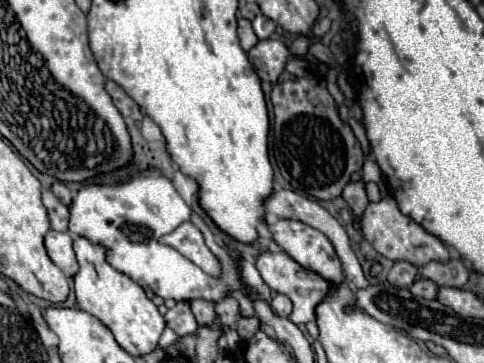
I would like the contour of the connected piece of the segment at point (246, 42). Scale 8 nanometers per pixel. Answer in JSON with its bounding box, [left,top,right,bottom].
[239,18,257,52]

